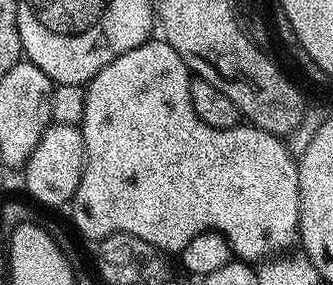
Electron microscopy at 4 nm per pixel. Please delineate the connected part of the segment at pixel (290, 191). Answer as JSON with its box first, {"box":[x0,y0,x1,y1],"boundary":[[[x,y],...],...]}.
{"box":[72,38,298,262],"boundary":[[[151,38],[146,41],[145,44],[136,46],[136,50],[128,50],[128,54],[120,54],[120,58],[116,58],[112,62],[108,62],[108,66],[104,66],[104,70],[100,70],[100,74],[96,74],[90,83],[85,85],[86,101],[84,102],[84,118],[81,122],[82,137],[84,138],[84,146],[86,147],[86,161],[84,162],[84,170],[82,171],[82,177],[80,178],[80,186],[76,190],[74,199],[72,201],[72,209],[74,208],[74,224],[87,236],[91,242],[97,242],[103,240],[105,236],[111,236],[117,232],[123,232],[124,234],[132,234],[136,238],[144,238],[144,242],[148,242],[152,246],[156,246],[167,254],[180,254],[184,250],[184,246],[188,246],[188,242],[192,242],[192,238],[196,238],[196,234],[201,232],[209,232],[215,230],[222,233],[229,241],[233,255],[237,259],[243,262],[258,262],[264,257],[267,257],[270,253],[278,248],[285,242],[289,236],[295,235],[298,227],[298,165],[293,160],[287,145],[283,143],[277,136],[273,136],[271,132],[265,132],[262,128],[255,128],[253,126],[239,126],[236,128],[229,128],[228,130],[216,130],[212,126],[208,126],[208,122],[200,122],[200,118],[196,114],[196,110],[192,110],[192,98],[190,97],[190,82],[192,79],[192,73],[186,64],[180,58],[180,54],[176,54],[176,50],[172,50],[172,46],[166,43],[161,38]]]}

